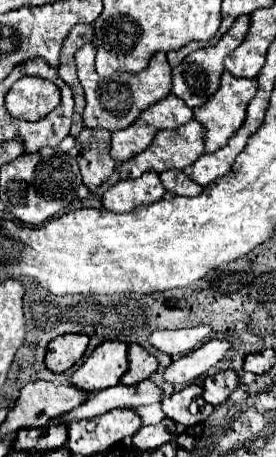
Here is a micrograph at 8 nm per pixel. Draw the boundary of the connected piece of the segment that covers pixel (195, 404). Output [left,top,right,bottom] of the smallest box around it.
[161,384,213,426]

